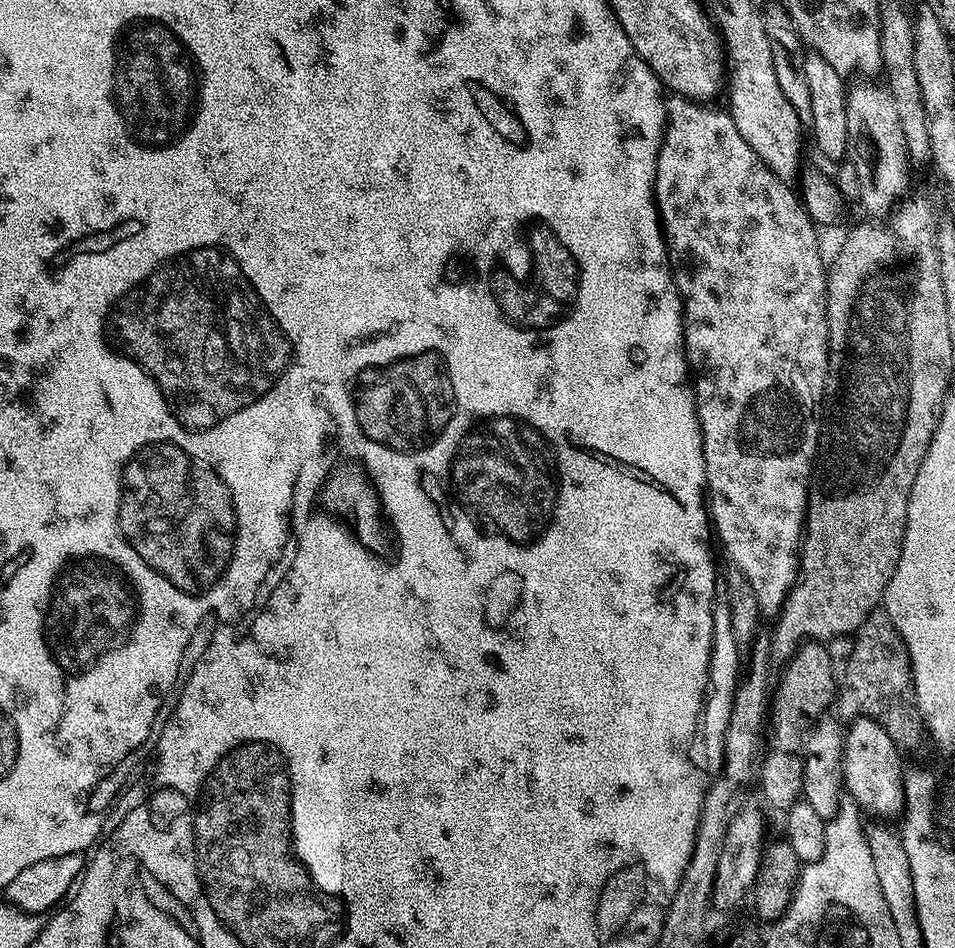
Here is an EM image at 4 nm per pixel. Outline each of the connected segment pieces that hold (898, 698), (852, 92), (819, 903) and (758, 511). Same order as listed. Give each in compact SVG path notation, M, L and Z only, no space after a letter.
M877 610L865 618L851 640L852 649L848 652L848 661L844 664L844 672L842 668L842 679L838 684L839 719L851 722L857 716L868 716L881 724L890 738L894 738L897 748L918 747L922 721L912 695L912 663L896 627L884 611Z
M864 78L847 89L846 126L848 147L856 155L856 172L860 175L860 200L869 217L882 218L900 202L908 186L908 147L902 134L902 122L898 122L898 110L887 87L880 88L871 79Z
M841 798L838 810L824 826L826 836L822 858L801 867L796 889L800 896L808 896L808 910L814 910L804 910L804 922L814 922L816 910L822 912L828 900L840 900L846 902L864 920L864 924L872 928L872 932L896 932L894 922L890 922L890 910L886 910L886 902L882 898L882 889L878 886L878 874L874 874L874 862L870 862L870 846L864 836L865 825L860 824L860 816L861 809Z
M669 95L666 100L664 140L658 150L656 163L656 211L664 229L664 243L668 246L668 262L672 266L672 281L684 305L684 355L694 373L696 413L704 447L704 478L706 496L710 501L710 520L714 532L720 535L720 544L732 559L731 567L744 575L757 599L761 617L775 618L784 607L788 592L800 575L800 549L804 539L804 515L808 513L808 489L816 458L816 445L820 443L822 427L821 408L826 400L828 383L828 327L826 326L826 298L828 273L826 260L820 257L820 240L816 237L817 225L802 207L801 199L792 194L789 185L767 168L746 146L746 138L738 134L732 117L699 100Z

